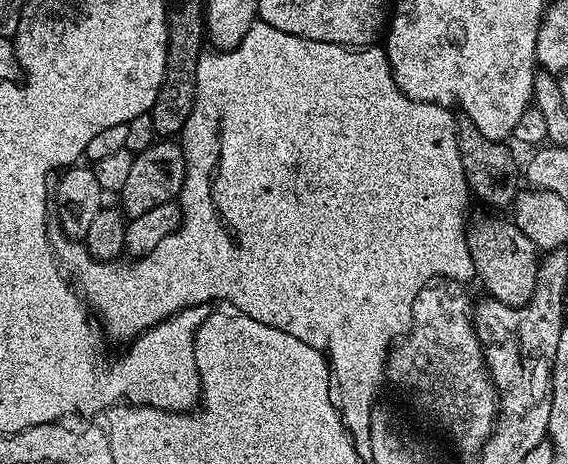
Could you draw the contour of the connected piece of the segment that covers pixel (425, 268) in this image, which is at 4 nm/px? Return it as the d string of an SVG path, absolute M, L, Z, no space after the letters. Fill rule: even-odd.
M258 21L239 46L210 52L210 55L209 52L202 54L199 61L197 100L179 136L185 154L185 180L179 196L182 218L180 229L171 233L171 237L163 237L163 241L159 241L149 255L132 261L96 259L82 240L73 239L66 231L53 229L49 232L53 254L110 340L132 341L183 309L204 303L213 305L216 299L226 299L230 303L226 304L240 314L263 321L263 325L283 329L283 333L291 333L291 337L299 337L299 341L307 341L307 345L321 352L329 361L331 401L340 413L341 420L349 425L353 444L371 447L371 419L375 410L373 402L377 399L381 379L383 383L386 378L390 351L398 340L408 335L413 325L413 306L419 293L437 280L465 285L461 283L474 278L465 219L465 210L469 207L469 201L471 203L471 192L461 160L463 143L457 140L454 112L438 103L420 103L404 95L393 79L389 58L381 45L364 49L340 47L337 43L295 37L291 33L283 33L283 29L275 29Z

